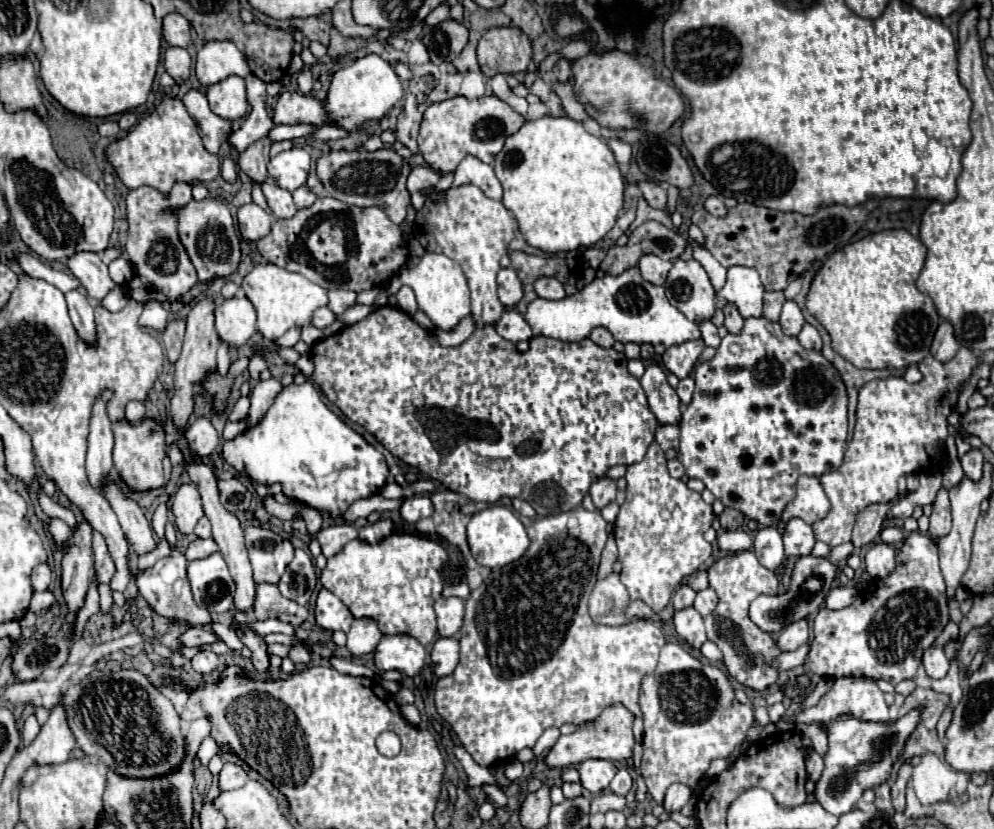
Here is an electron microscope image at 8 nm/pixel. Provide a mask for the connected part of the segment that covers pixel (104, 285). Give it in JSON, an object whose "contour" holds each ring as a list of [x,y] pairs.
{"contour":[[[82,251],[78,255],[72,255],[66,261],[68,269],[82,281],[88,295],[94,299],[102,299],[110,289],[116,287],[116,283],[108,275],[108,267],[102,263],[98,253]]]}

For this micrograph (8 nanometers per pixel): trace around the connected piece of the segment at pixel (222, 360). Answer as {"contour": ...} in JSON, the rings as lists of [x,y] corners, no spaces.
{"contour":[[[222,343],[222,345],[220,345],[220,349],[218,349],[218,373],[220,373],[220,375],[226,375],[228,367],[230,367],[228,345],[226,345],[226,343]]]}

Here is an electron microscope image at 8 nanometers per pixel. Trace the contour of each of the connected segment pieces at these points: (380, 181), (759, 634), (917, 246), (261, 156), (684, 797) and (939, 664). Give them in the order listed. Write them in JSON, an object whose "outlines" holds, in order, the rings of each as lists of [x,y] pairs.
{"outlines":[[[[364,149],[330,151],[318,159],[316,173],[330,197],[358,207],[382,207],[386,217],[396,225],[406,219],[406,205],[410,203],[406,177],[410,173],[410,165],[394,149],[378,149],[374,153]]],[[[740,551],[714,561],[714,565],[708,569],[708,580],[710,587],[718,595],[718,607],[708,617],[704,617],[708,639],[722,649],[728,673],[738,683],[754,691],[766,691],[778,679],[778,671],[774,671],[770,663],[776,655],[780,655],[780,649],[768,633],[760,631],[748,619],[748,607],[750,601],[754,601],[762,593],[778,593],[778,579],[774,571],[760,565],[752,551]]],[[[888,229],[872,233],[860,241],[832,253],[818,269],[806,295],[806,309],[830,333],[838,355],[858,369],[906,369],[920,363],[930,353],[930,343],[938,327],[938,313],[928,295],[916,289],[916,279],[924,267],[926,247],[906,229]]],[[[262,137],[256,143],[252,143],[250,147],[246,147],[246,151],[242,151],[238,155],[238,167],[250,179],[254,179],[258,183],[266,181],[266,177],[268,177],[268,171],[266,171],[266,165],[270,161],[268,149],[270,149],[270,139],[268,137]]],[[[680,783],[670,785],[668,791],[666,791],[666,797],[664,797],[664,809],[666,809],[666,813],[680,811],[688,803],[690,795],[692,795],[692,789],[688,789],[686,785],[680,785]]],[[[928,647],[924,651],[924,657],[922,657],[922,665],[926,669],[926,673],[932,677],[932,679],[944,679],[946,673],[948,673],[948,667],[950,667],[950,661],[944,653],[942,647]]]]}

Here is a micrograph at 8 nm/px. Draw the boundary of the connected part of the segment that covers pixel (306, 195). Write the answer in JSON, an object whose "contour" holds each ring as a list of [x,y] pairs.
{"contour":[[[298,187],[298,189],[292,193],[292,197],[294,197],[294,203],[296,203],[298,209],[310,207],[310,205],[318,199],[318,195],[314,195],[308,187]]]}

